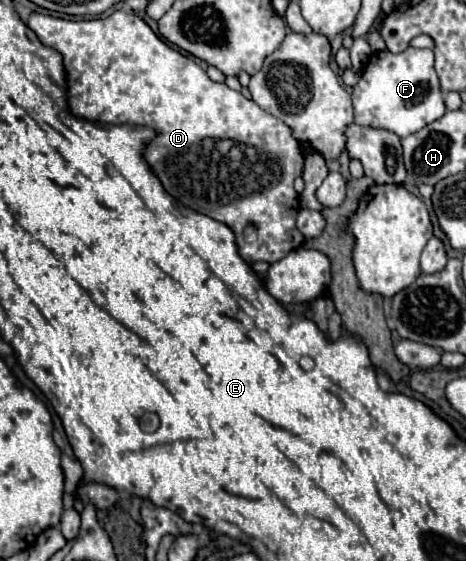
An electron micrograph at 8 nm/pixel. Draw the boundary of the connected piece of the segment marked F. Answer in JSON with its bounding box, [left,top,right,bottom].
[352,47,446,137]

